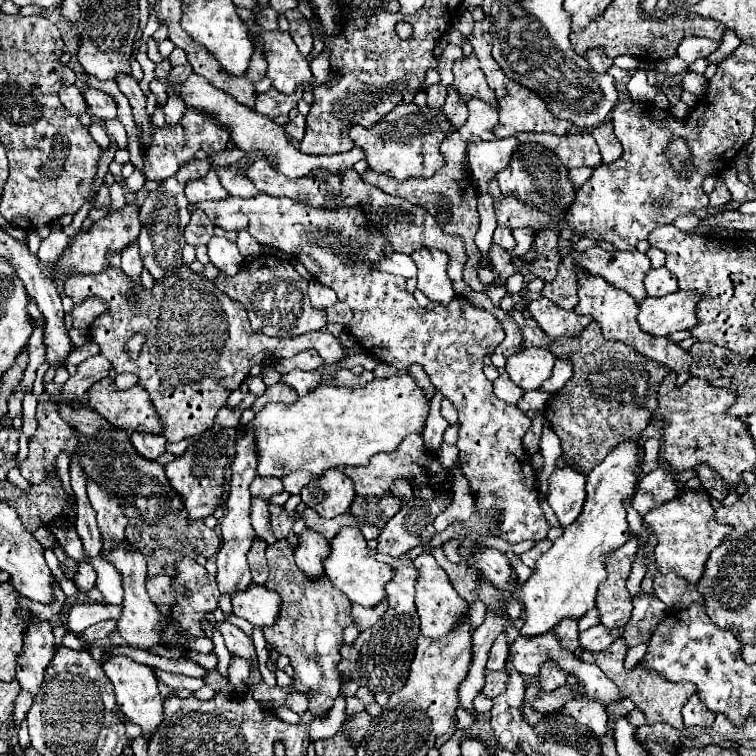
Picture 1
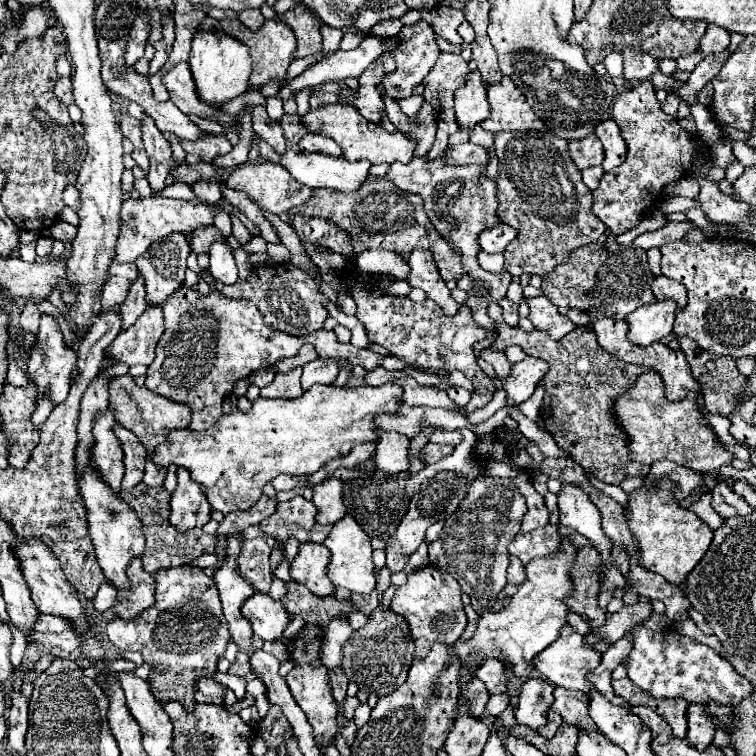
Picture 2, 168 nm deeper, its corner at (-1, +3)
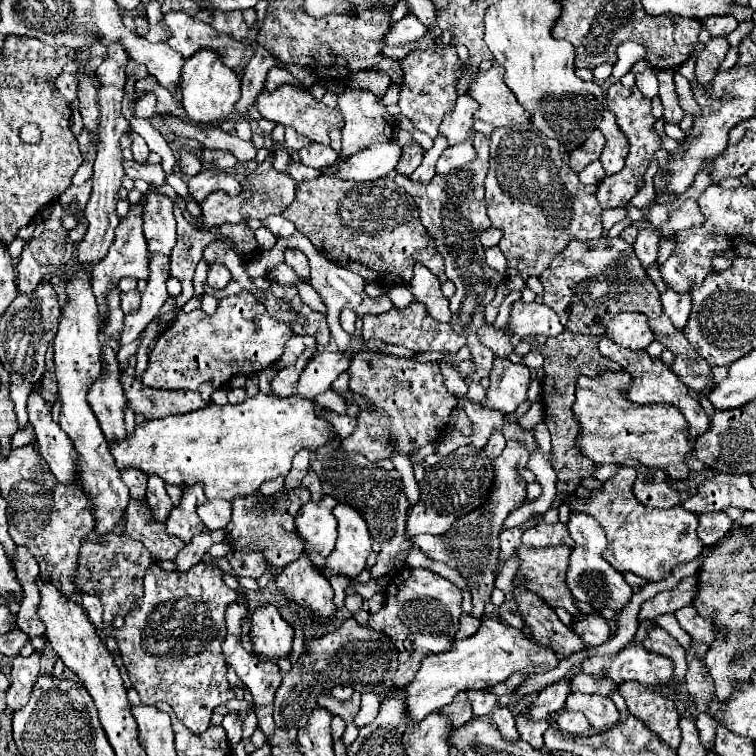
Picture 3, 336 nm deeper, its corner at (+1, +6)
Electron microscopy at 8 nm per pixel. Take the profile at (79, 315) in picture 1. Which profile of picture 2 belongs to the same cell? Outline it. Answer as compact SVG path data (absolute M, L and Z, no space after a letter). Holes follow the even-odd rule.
M110 276L108 282L104 284L104 290L102 290L102 312L106 312L106 308L122 304L126 300L126 296L128 296L130 284L132 282L128 278Z

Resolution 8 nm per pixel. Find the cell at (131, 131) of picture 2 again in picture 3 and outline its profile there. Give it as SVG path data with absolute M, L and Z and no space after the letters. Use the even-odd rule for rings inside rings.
M130 131L130 135L132 135L132 153L134 153L134 159L136 159L138 163L146 163L148 153L150 153L146 141L144 141L136 131Z

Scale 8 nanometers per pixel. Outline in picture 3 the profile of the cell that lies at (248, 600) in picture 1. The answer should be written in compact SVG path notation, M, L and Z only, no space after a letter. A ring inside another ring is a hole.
M260 605L248 615L250 623L250 639L254 643L254 651L268 659L278 659L290 653L294 629L280 615L274 605Z

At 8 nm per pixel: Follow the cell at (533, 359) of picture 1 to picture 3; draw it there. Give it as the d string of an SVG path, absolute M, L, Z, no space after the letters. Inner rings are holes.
M494 359L490 371L490 387L486 407L500 413L512 413L516 407L526 401L530 385L530 369L526 365L516 365L508 359Z

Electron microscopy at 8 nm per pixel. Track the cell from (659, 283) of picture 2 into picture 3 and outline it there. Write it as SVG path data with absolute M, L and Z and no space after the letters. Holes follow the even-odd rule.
M666 289L660 297L662 301L662 309L664 313L672 319L674 327L684 329L686 321L688 321L688 313L692 307L692 299L690 293L674 293L674 289Z

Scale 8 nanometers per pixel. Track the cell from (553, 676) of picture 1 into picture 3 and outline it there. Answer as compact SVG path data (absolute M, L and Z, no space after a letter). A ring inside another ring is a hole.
M524 707L516 715L516 727L518 727L520 739L530 743L534 749L540 749L544 745L542 735L548 729L548 721L530 721L530 713L526 713L526 709L530 709L530 707Z

